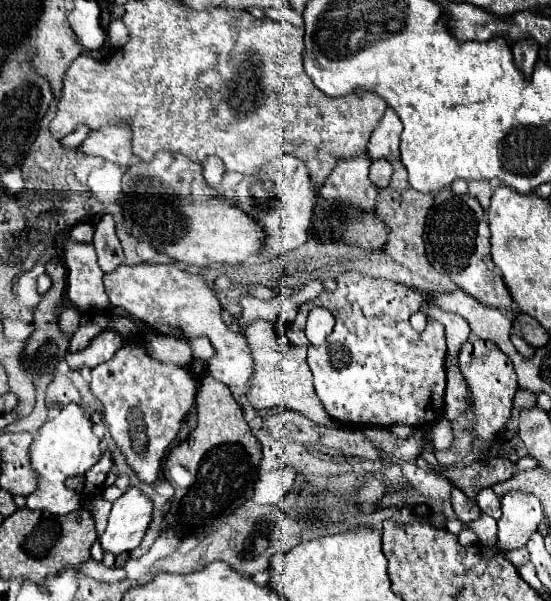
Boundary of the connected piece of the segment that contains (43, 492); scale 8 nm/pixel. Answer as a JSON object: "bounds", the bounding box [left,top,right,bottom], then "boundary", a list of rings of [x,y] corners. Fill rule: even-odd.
{"bounds":[28,404,102,514],"boundary":[[[68,404],[56,416],[48,418],[48,422],[38,430],[38,436],[30,448],[32,468],[36,468],[38,476],[38,490],[32,492],[28,500],[30,510],[46,510],[50,514],[68,514],[82,507],[83,499],[80,494],[65,486],[66,478],[86,474],[102,456],[100,438],[92,432],[90,416],[78,406]]]}

